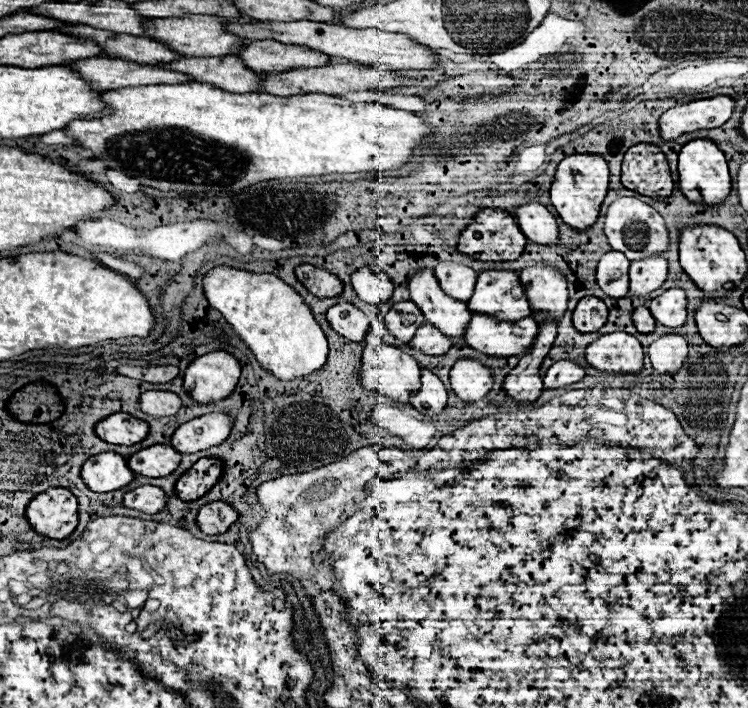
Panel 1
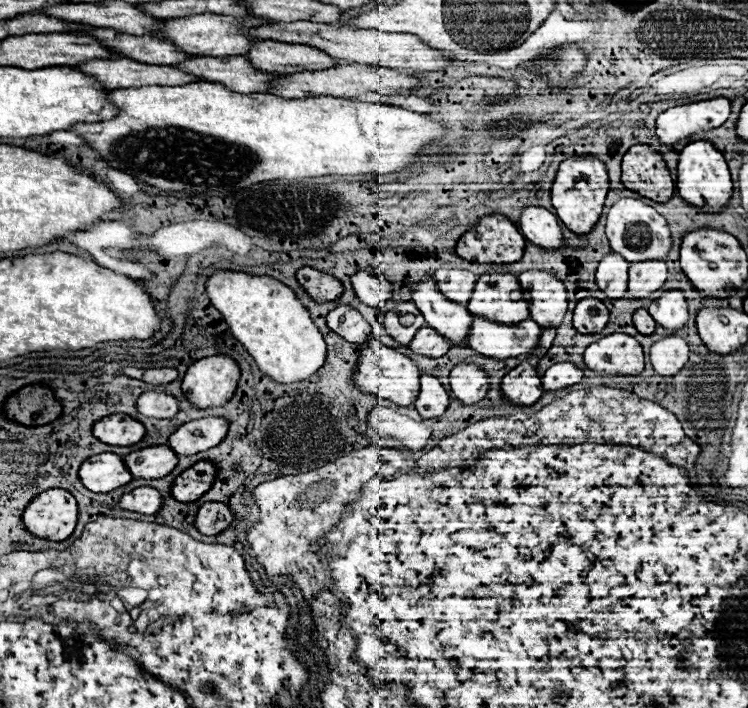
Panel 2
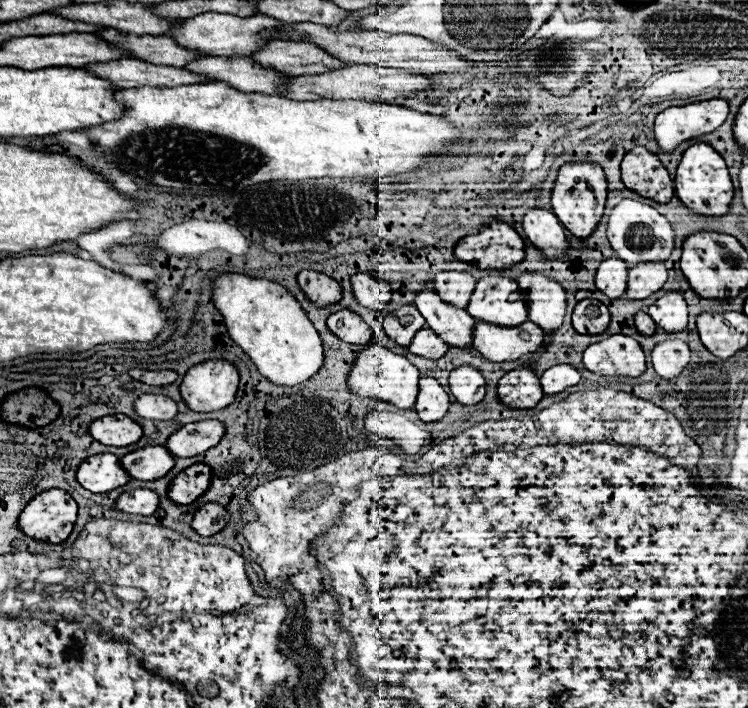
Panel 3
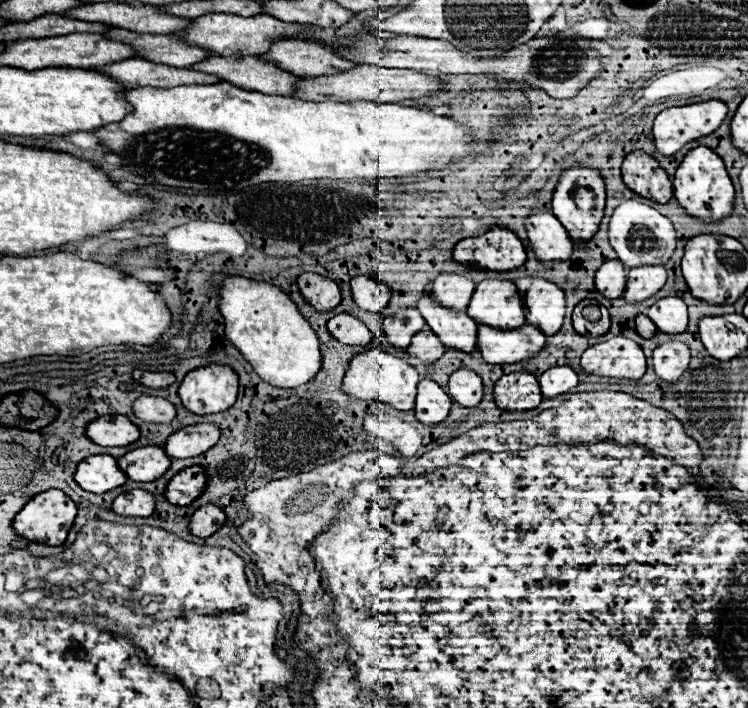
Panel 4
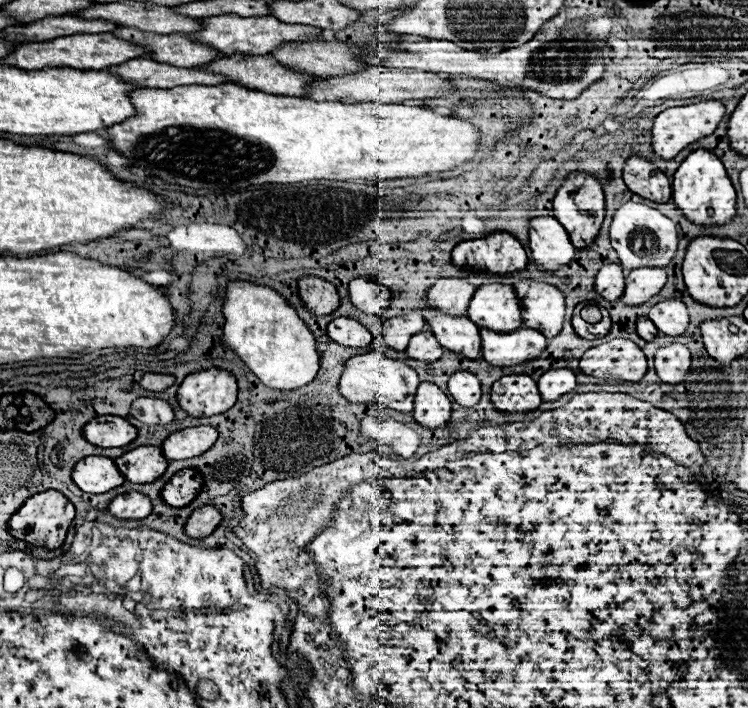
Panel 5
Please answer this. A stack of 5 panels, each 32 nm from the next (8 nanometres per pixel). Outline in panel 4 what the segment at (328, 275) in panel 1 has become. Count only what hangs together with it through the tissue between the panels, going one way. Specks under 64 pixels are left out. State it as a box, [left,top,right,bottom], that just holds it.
[298,272,342,312]

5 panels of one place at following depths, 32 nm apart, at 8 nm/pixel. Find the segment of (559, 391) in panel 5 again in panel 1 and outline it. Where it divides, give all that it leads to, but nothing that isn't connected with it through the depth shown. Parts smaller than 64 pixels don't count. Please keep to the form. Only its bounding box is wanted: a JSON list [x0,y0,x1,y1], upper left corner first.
[544,360,586,388]

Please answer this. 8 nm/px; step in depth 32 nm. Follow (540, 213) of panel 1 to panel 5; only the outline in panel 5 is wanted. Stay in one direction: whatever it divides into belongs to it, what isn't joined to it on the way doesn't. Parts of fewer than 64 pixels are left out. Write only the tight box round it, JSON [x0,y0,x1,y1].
[528,216,574,270]

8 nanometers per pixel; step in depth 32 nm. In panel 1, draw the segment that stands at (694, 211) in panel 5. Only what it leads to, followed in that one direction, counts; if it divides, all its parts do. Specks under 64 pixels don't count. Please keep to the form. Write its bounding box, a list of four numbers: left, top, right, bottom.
[678,138,732,204]

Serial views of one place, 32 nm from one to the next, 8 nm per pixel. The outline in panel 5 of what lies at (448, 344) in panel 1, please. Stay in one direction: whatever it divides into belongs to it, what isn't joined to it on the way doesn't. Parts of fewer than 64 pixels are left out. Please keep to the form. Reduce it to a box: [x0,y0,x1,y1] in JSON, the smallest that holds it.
[406,332,444,360]

